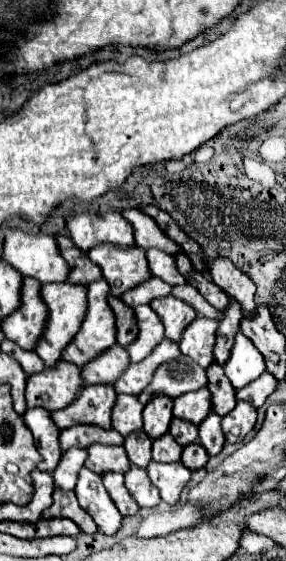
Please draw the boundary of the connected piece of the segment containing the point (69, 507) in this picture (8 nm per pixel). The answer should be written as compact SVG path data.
M55 489L55 493L53 493L53 505L43 511L43 517L49 517L49 519L53 519L53 517L67 517L67 519L71 519L73 523L77 523L81 531L85 531L85 533L89 533L89 535L97 531L95 521L91 519L89 513L85 513L85 511L79 507L77 497L75 497L73 491Z

